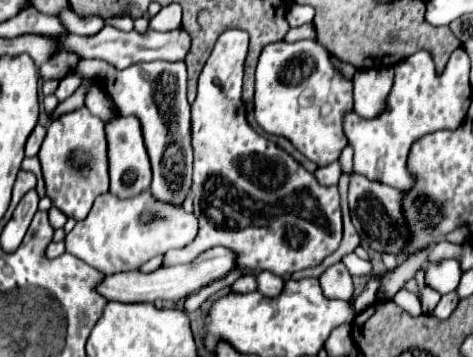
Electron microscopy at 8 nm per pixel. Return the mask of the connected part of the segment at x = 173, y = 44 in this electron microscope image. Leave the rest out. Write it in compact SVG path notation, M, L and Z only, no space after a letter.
M106 26L102 32L98 32L96 36L76 36L70 34L70 48L74 48L74 52L78 52L82 58L98 58L104 60L108 64L112 64L118 70L124 70L136 62L152 62L152 60L184 60L188 48L190 48L190 36L186 30L176 28L170 32L156 32L156 30L148 30L146 34L138 34L136 30L132 32L122 32L118 28Z

